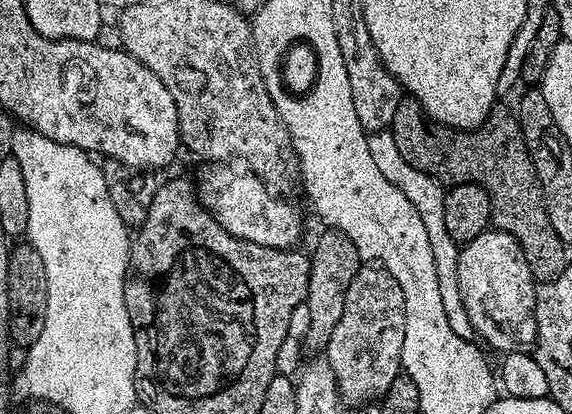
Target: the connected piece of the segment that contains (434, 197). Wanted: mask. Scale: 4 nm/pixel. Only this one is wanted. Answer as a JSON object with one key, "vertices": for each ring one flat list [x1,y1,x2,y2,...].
{"vertices":[[391,131,371,133,368,137,370,146,370,158,378,165,378,171,386,177,390,186,398,186,410,206,418,210,418,218,422,218,422,226,426,226,426,235,430,237,430,254,434,254,434,270,438,274,438,291,442,294,442,306,446,309,446,322,450,322,450,330,458,334,458,338,466,338,475,341,477,339,474,326,466,314,466,306,462,302,462,294,458,290,458,258,460,257,461,245,446,231,446,202,444,201,445,185,439,184,434,177,428,176,422,170,414,170,406,158,398,150]]}

